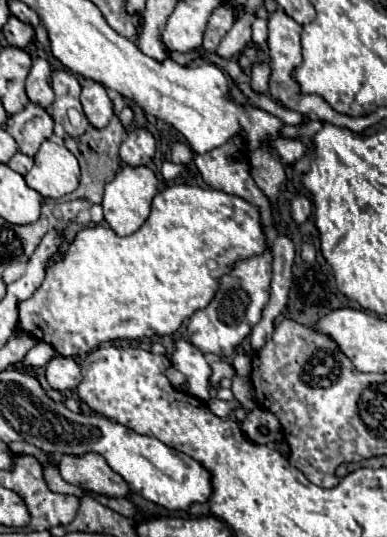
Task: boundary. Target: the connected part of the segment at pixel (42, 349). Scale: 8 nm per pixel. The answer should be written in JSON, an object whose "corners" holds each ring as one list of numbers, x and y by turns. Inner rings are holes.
{"corners":[[37,342,37,344,25,354,23,364,25,364,27,368,41,368,41,366,45,366,53,356,55,356,53,346,49,346,49,344,45,344,45,342]]}

